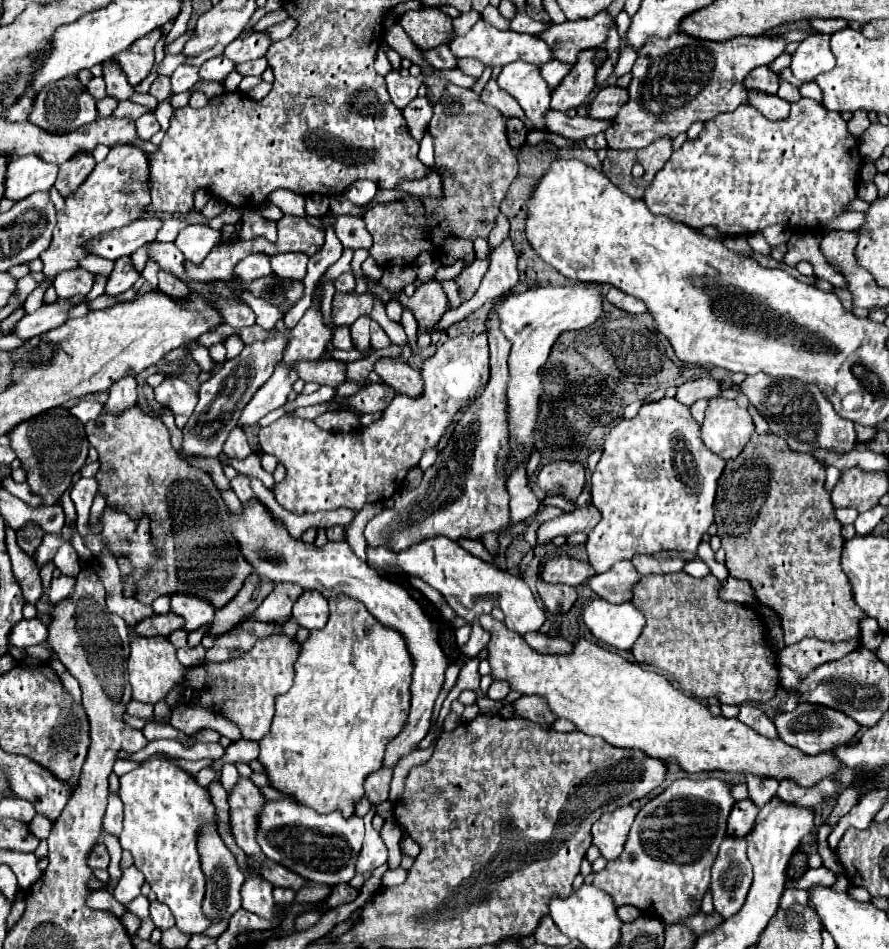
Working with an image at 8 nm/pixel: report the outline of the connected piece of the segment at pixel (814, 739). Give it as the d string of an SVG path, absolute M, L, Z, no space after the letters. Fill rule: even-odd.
M800 703L794 711L776 715L774 725L778 729L780 739L784 739L788 745L802 749L806 755L818 755L824 751L834 751L834 747L838 745L848 745L860 731L860 725L846 713L814 703Z

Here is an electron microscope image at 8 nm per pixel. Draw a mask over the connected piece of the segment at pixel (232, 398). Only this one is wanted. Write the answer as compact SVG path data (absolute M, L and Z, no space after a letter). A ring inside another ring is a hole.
M280 319L268 333L272 333L270 339L244 345L242 353L238 357L226 359L214 371L214 375L206 383L200 385L198 405L196 405L188 425L182 429L182 433L184 433L182 451L186 455L218 457L222 453L222 445L224 445L228 433L238 425L242 409L252 399L252 395L270 379L272 369L282 361L282 355L284 355L284 349L288 347L292 329L288 329L284 325L284 319Z

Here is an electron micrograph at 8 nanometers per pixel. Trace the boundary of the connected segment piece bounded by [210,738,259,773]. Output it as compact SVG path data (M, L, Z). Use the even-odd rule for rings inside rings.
M241 738L227 747L225 754L220 759L212 761L210 769L216 771L216 773L220 773L222 765L227 762L236 763L240 761L249 764L252 760L257 759L258 755L259 743Z

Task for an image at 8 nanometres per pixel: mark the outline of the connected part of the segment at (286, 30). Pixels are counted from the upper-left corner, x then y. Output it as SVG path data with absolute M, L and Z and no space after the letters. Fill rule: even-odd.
M288 18L284 22L268 27L266 33L268 33L268 37L270 37L272 42L277 42L288 37L294 31L295 27L295 20Z

